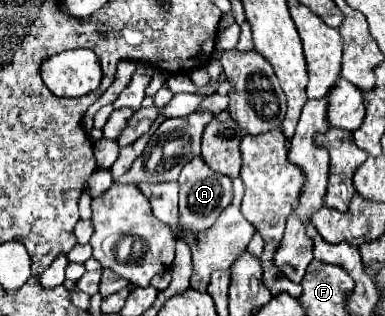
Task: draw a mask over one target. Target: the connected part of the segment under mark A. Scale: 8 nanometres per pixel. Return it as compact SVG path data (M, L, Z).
M193 157L179 175L179 217L181 217L181 229L209 229L219 213L231 203L233 199L233 183L229 177L221 173L213 173L205 165L201 157Z

